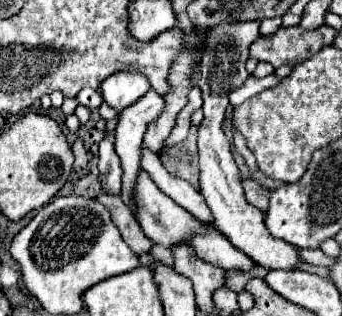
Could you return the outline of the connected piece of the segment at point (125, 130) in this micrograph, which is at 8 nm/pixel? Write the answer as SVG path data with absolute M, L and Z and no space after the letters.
M153 89L141 97L137 103L129 105L127 109L123 109L119 113L119 123L115 127L115 149L117 149L117 155L121 159L121 167L123 167L123 193L121 193L121 199L131 207L133 215L137 213L135 209L135 201L133 201L133 193L135 193L135 185L137 185L137 177L141 173L141 145L143 143L143 135L145 135L145 129L149 127L151 121L155 121L159 115L161 115L161 109L165 107L165 101L159 93L155 93Z

